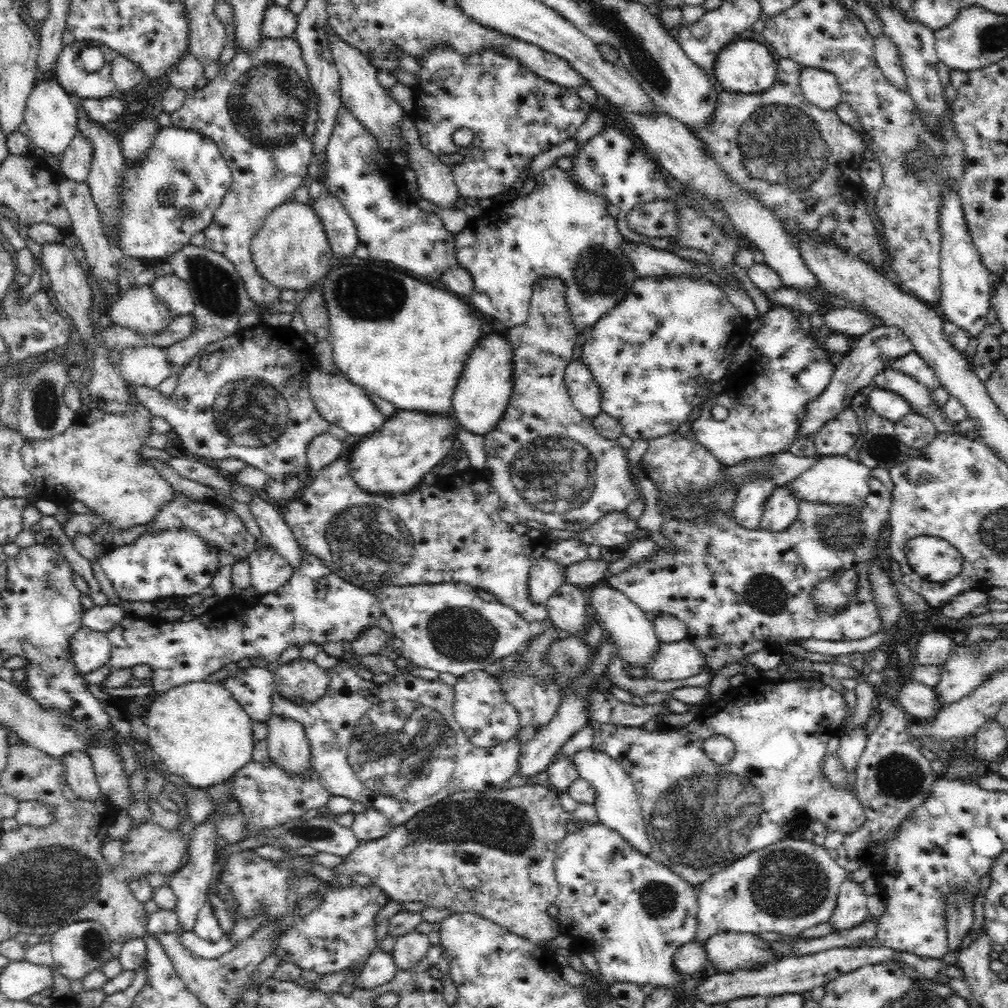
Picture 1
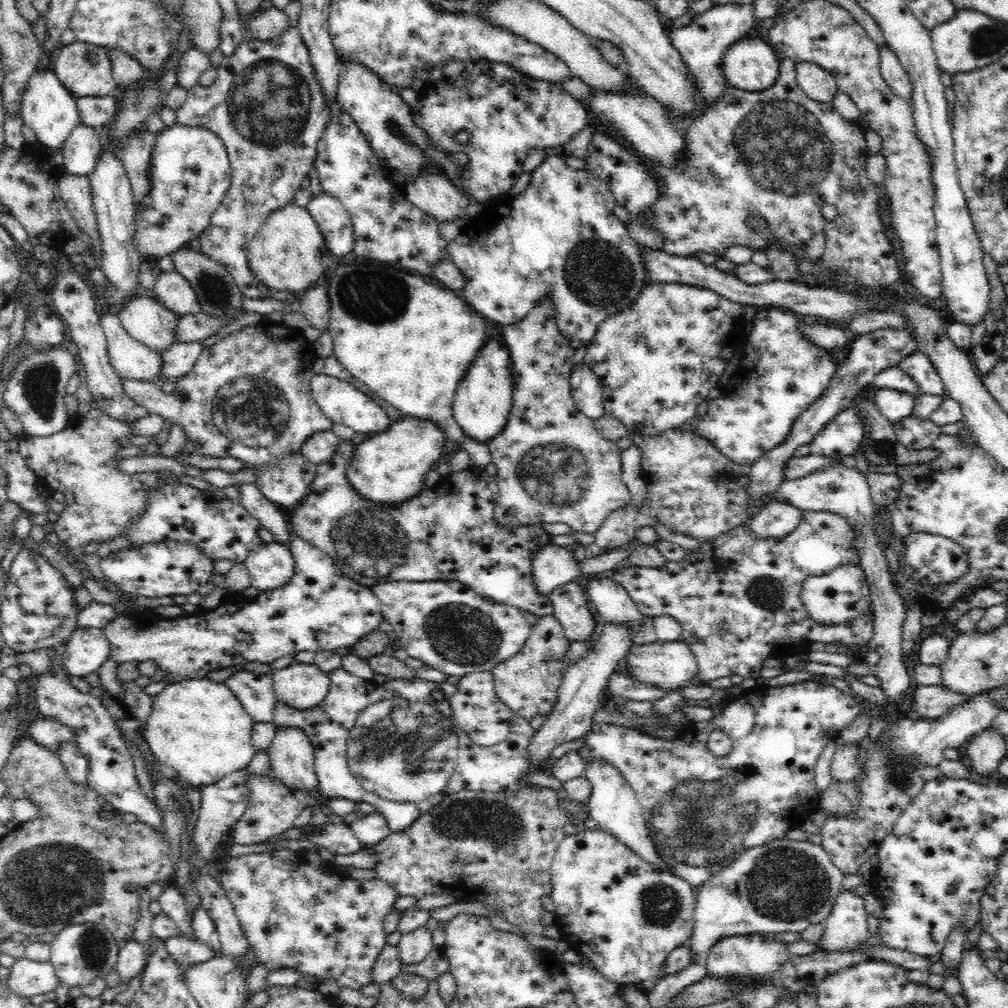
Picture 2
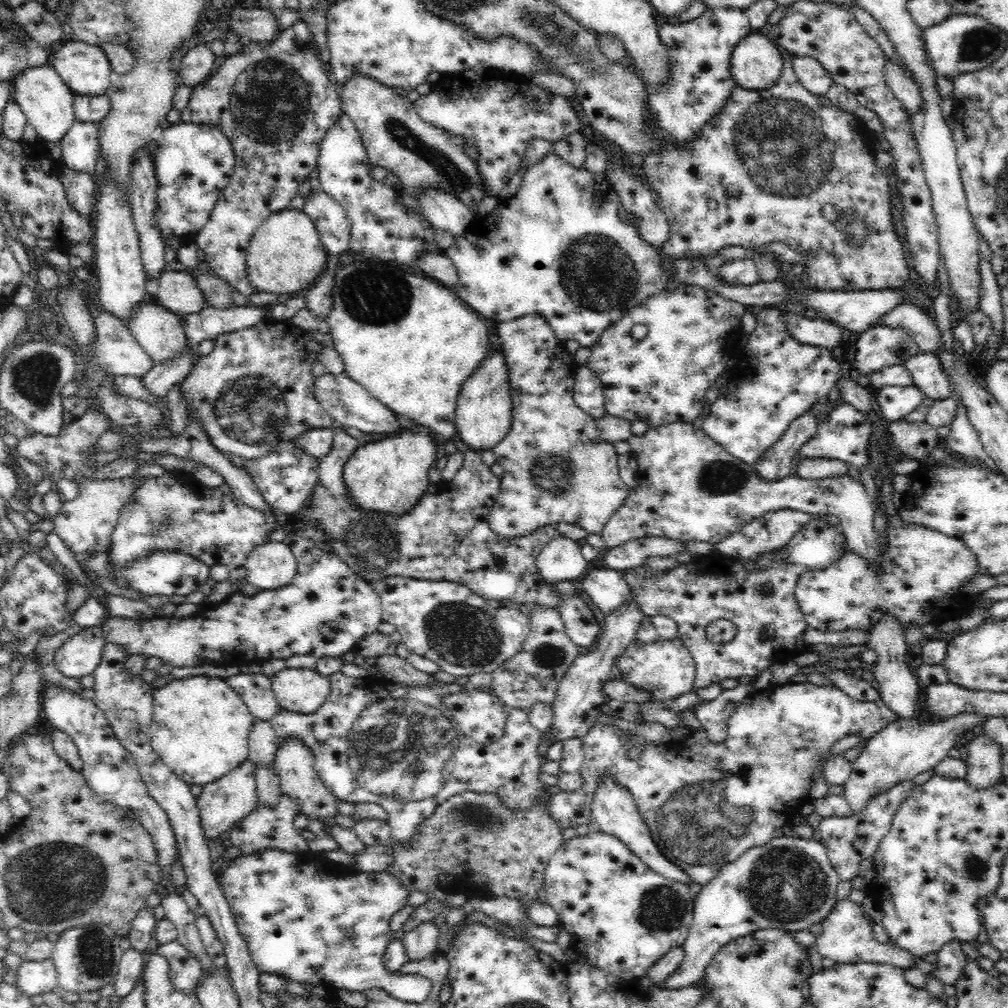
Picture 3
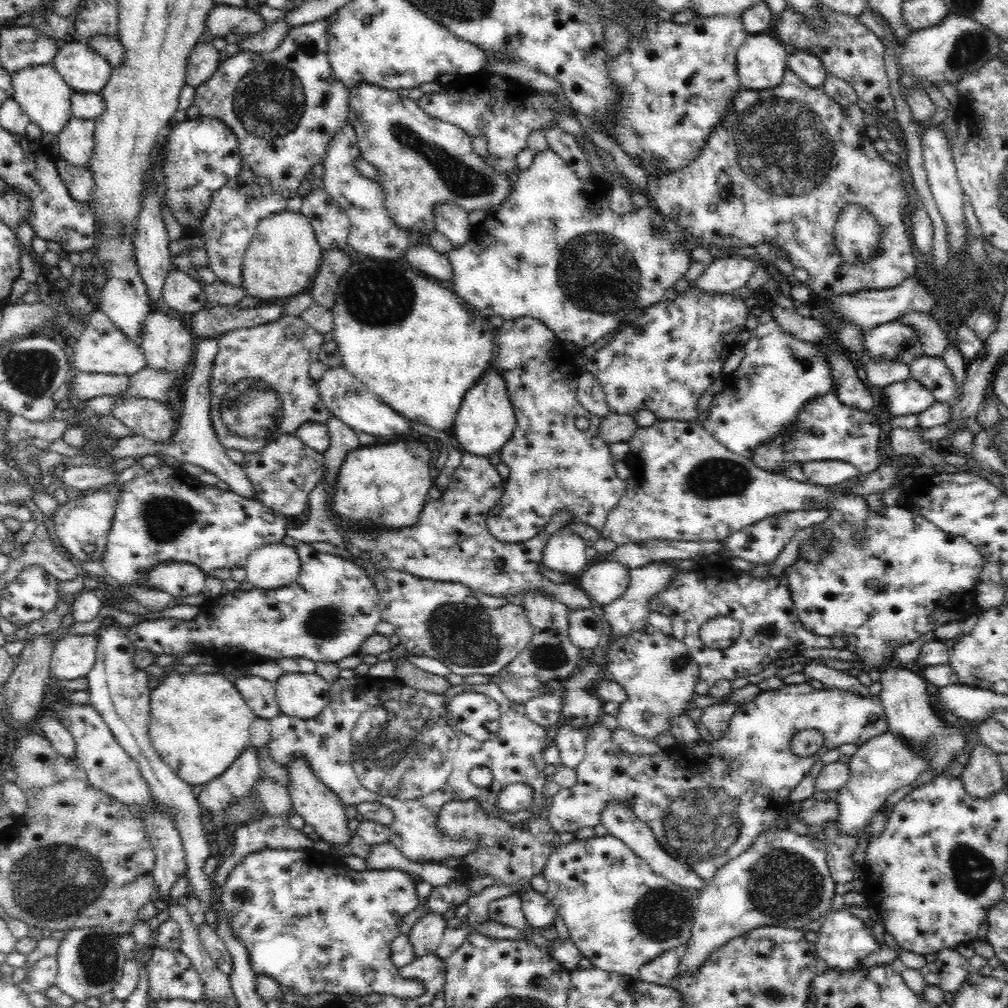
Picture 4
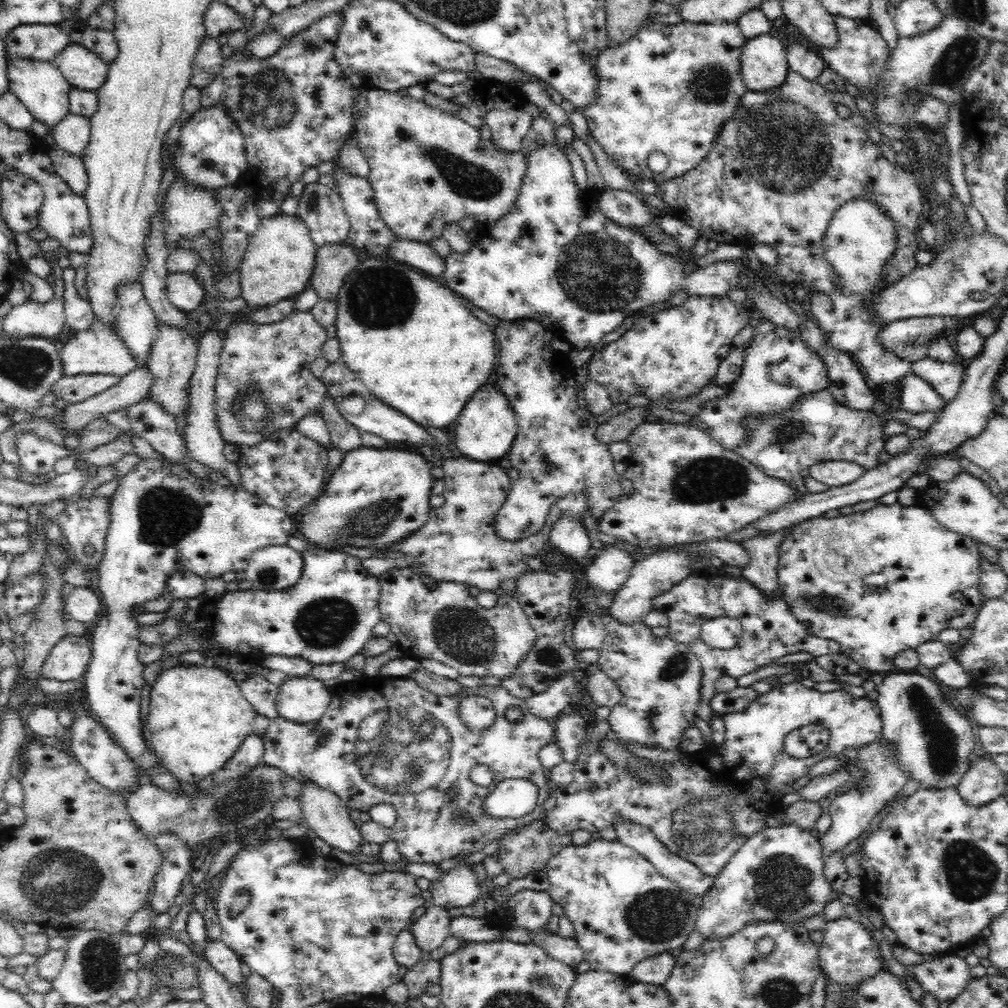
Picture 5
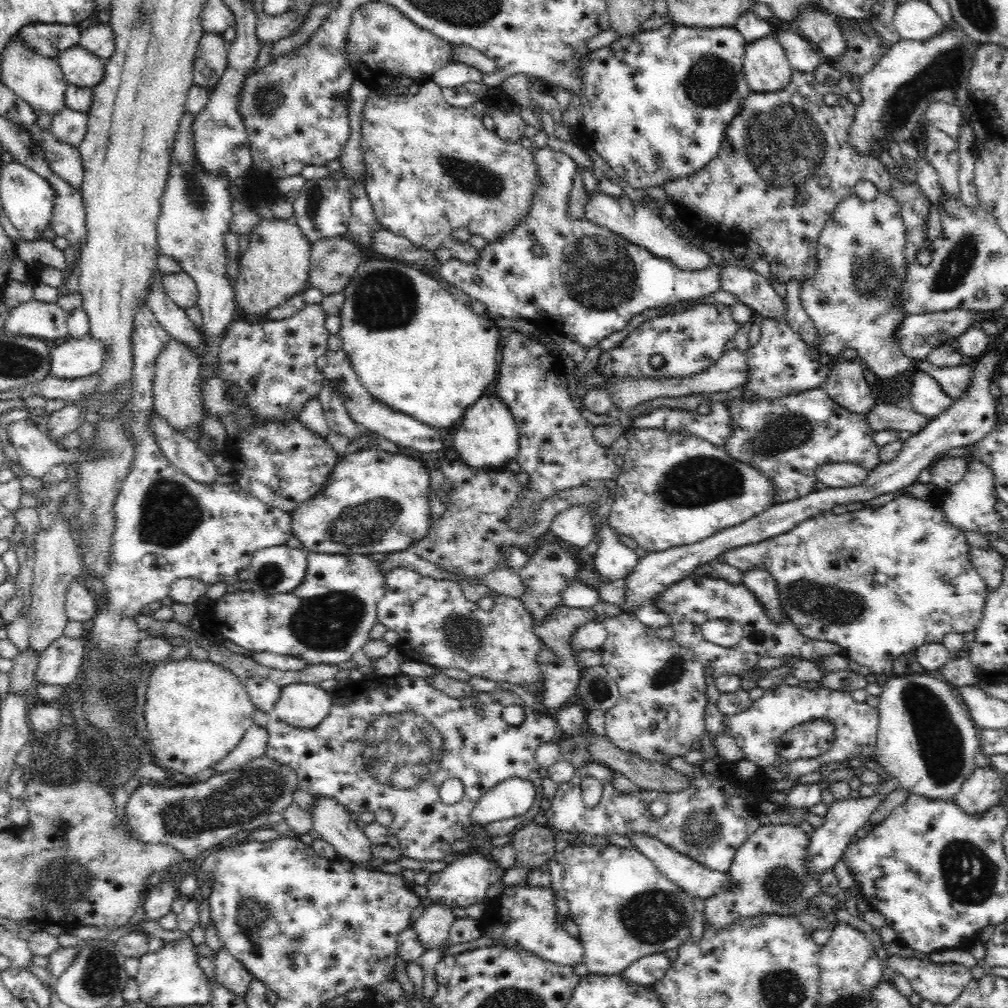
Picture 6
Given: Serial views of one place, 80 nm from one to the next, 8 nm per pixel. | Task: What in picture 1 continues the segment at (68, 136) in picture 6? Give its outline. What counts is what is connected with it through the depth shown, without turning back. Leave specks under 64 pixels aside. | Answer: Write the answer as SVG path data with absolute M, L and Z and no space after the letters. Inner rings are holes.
M76 134L64 151L59 166L62 178L72 182L87 183L91 171L92 143Z

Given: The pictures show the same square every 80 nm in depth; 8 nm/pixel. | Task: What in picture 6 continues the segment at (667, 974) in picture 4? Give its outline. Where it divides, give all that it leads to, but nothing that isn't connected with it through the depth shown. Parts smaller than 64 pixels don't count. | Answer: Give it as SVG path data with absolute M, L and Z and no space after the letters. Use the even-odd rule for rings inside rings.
M666 953L646 955L627 966L620 975L624 980L634 984L654 986L661 978L664 978L671 964Z

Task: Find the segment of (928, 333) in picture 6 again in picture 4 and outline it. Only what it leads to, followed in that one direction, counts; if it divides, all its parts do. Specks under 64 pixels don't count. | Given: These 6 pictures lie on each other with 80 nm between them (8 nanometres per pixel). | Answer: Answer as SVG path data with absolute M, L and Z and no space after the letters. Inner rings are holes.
M888 322L864 332L864 353L874 362L901 362L910 364L922 356L922 343L914 336L911 328Z

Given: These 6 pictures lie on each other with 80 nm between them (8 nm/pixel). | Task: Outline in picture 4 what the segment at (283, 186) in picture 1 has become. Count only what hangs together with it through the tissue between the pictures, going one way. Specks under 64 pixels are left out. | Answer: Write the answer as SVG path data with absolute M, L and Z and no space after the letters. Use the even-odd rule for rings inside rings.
M326 19L292 26L278 48L264 52L242 49L235 55L228 56L206 82L195 87L192 104L185 110L185 118L208 117L224 123L236 135L240 155L240 172L226 186L212 194L212 204L198 227L198 236L205 241L202 248L207 253L207 267L216 274L219 281L243 288L243 260L259 222L283 212L288 200L297 197L301 181L310 176L312 167L320 163L326 154L332 134L336 134L348 122L348 87L336 80L332 73L326 36Z

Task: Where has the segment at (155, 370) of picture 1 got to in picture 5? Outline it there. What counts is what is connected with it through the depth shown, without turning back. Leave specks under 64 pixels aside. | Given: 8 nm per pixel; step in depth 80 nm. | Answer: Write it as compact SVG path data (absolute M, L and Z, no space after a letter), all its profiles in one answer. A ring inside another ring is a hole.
M98 319L83 332L74 333L63 346L61 352L63 373L68 376L78 374L111 374L119 377L126 376L136 370L139 362L133 359L126 343L119 337L118 332Z

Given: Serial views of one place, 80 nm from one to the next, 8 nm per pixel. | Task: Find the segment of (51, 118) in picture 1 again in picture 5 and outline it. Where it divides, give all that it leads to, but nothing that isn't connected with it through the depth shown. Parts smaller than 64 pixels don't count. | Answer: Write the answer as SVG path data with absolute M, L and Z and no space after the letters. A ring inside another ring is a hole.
M18 59L8 61L9 90L32 114L51 130L69 113L69 82L62 76L55 62Z

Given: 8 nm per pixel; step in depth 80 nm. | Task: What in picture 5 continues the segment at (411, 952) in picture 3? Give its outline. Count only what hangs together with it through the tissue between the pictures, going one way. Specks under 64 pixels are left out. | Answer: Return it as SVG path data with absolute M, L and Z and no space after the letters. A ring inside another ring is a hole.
M432 905L425 913L416 918L411 926L411 933L420 952L428 955L442 945L450 935L449 924L451 917L442 907Z

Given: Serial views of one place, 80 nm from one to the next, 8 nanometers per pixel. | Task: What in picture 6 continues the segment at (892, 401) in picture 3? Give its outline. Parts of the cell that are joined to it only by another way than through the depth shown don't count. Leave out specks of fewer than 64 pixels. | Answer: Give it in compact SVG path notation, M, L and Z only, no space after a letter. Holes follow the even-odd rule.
M911 371L911 385L908 400L914 412L923 414L930 419L942 414L952 399L940 388L938 381L926 373Z

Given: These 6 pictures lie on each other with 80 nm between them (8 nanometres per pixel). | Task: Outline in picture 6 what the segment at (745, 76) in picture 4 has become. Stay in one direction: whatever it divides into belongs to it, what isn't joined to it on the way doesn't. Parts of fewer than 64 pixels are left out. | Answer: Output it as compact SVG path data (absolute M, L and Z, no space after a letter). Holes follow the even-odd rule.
M772 34L747 43L741 65L748 88L757 93L782 90L793 72L784 47Z

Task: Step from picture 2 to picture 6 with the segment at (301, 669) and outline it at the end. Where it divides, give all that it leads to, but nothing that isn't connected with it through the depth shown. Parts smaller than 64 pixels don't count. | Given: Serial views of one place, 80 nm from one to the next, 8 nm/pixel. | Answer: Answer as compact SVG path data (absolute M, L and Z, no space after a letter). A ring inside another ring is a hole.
M290 684L281 688L275 718L296 729L318 728L330 713L332 702L332 692L319 684Z

